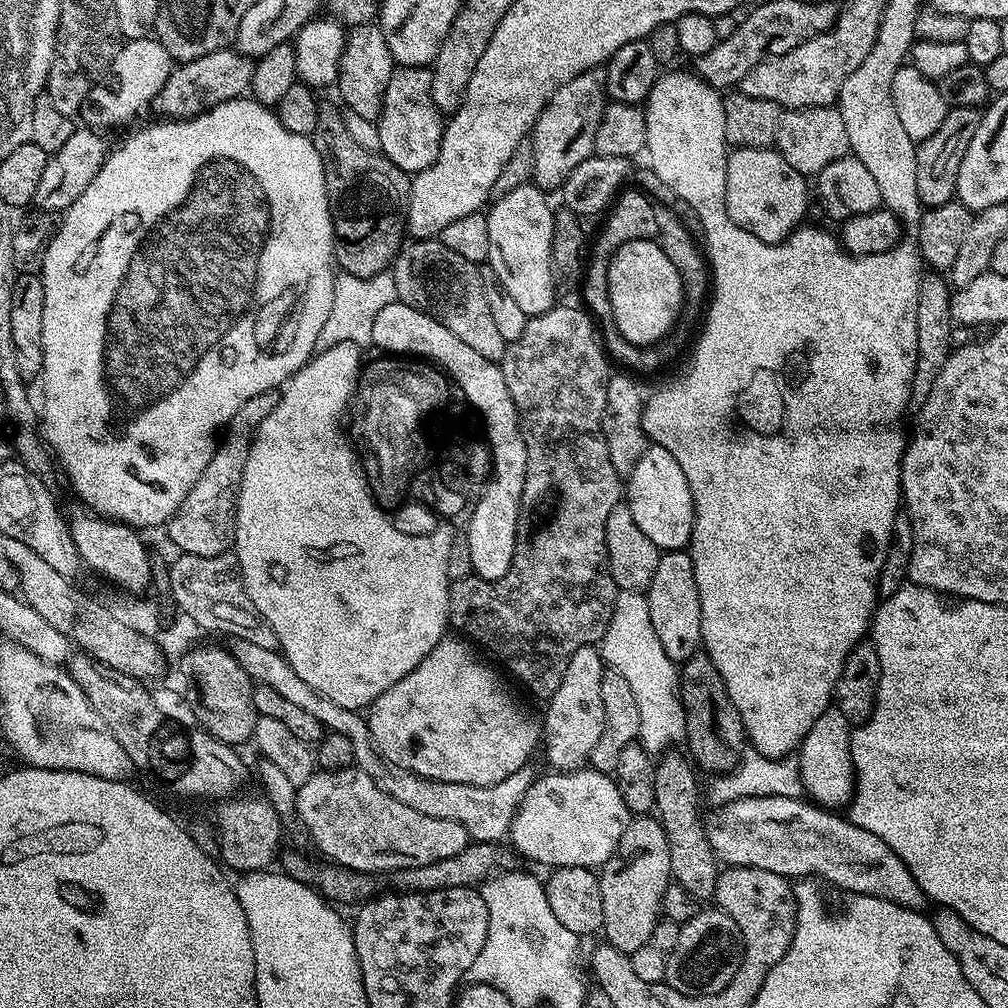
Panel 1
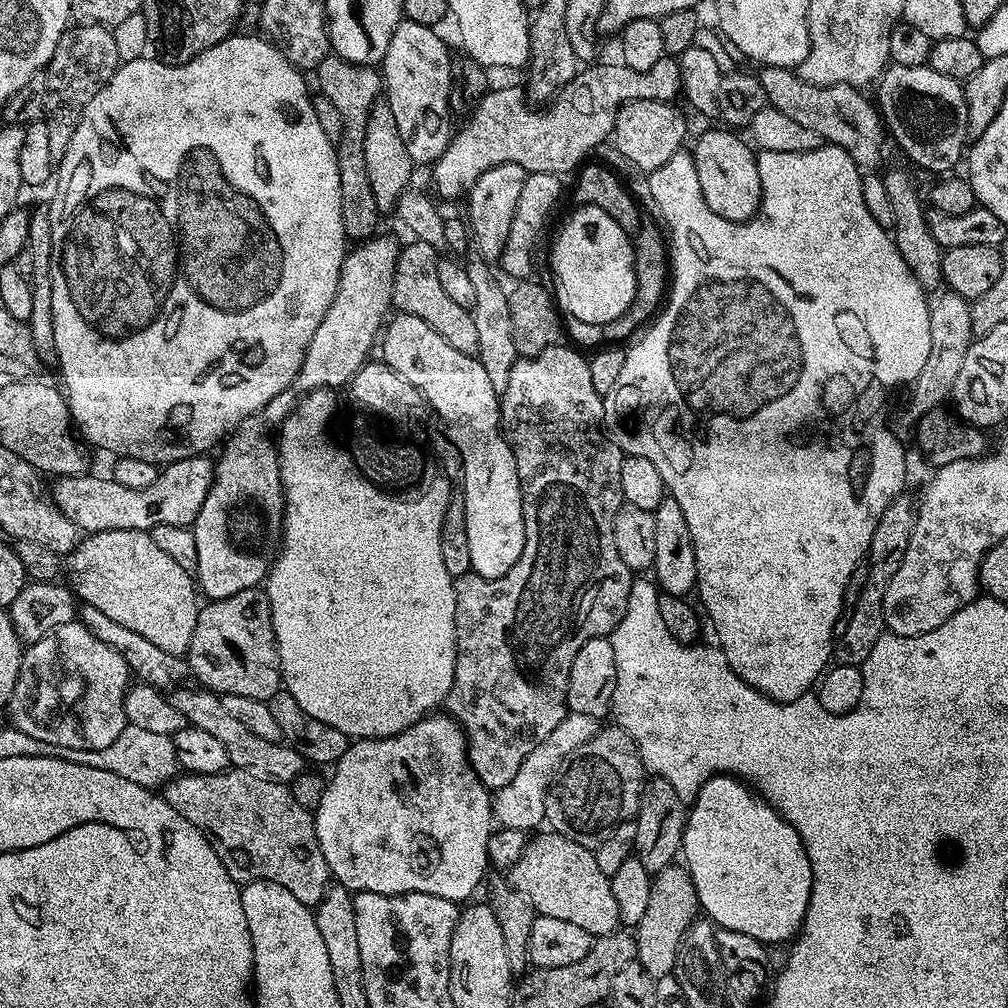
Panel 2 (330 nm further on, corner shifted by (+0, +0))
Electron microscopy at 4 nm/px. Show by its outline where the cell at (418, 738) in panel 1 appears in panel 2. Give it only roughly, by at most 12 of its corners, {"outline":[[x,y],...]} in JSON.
{"outline":[[429,714],[357,739],[314,809],[345,888],[463,902],[489,789]]}

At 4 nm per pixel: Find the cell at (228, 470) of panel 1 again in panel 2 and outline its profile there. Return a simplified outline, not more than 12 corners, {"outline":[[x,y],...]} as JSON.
{"outline":[[193,454],[128,489],[84,474],[84,532],[188,528],[214,479]]}

